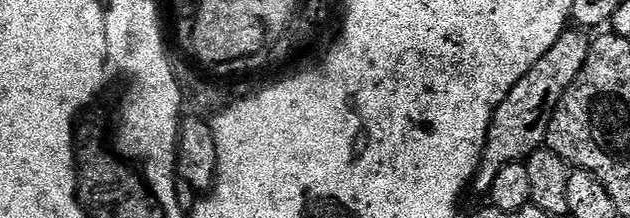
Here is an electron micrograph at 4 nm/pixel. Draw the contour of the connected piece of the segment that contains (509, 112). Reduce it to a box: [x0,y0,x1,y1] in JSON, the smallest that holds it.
[473,31,591,194]

